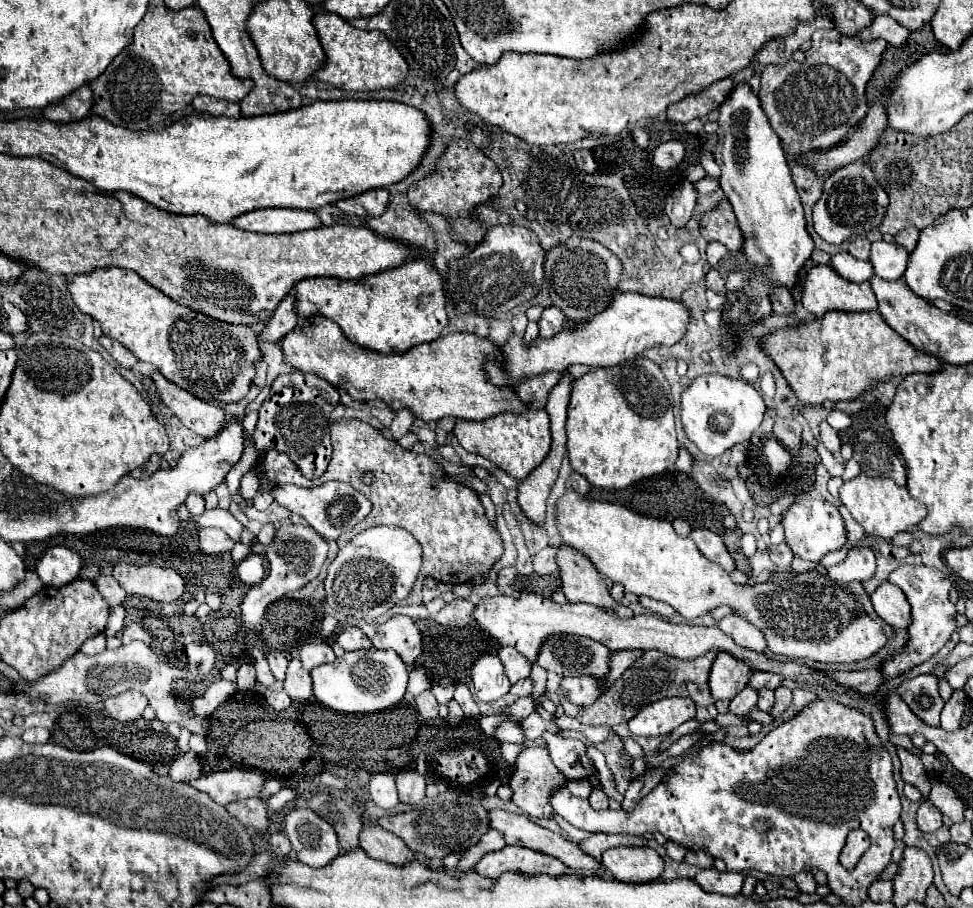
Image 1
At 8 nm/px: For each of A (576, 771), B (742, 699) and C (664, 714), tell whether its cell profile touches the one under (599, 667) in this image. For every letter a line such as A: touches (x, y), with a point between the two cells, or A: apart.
A: apart
B: apart
C: apart

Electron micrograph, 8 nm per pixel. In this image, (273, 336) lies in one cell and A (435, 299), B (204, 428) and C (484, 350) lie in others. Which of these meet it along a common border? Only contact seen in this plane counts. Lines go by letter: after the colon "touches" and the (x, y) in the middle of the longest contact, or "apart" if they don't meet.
A: touches (294, 309)
B: apart
C: touches (290, 331)

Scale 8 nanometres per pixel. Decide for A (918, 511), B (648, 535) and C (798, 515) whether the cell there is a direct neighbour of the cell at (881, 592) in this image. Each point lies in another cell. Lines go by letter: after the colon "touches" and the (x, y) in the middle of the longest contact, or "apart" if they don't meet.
A: apart
B: touches (878, 613)
C: apart

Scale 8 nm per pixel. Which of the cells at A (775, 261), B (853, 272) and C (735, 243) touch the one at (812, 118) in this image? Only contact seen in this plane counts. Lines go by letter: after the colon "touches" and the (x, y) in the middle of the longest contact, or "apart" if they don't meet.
A: touches (771, 124)
B: apart
C: apart

